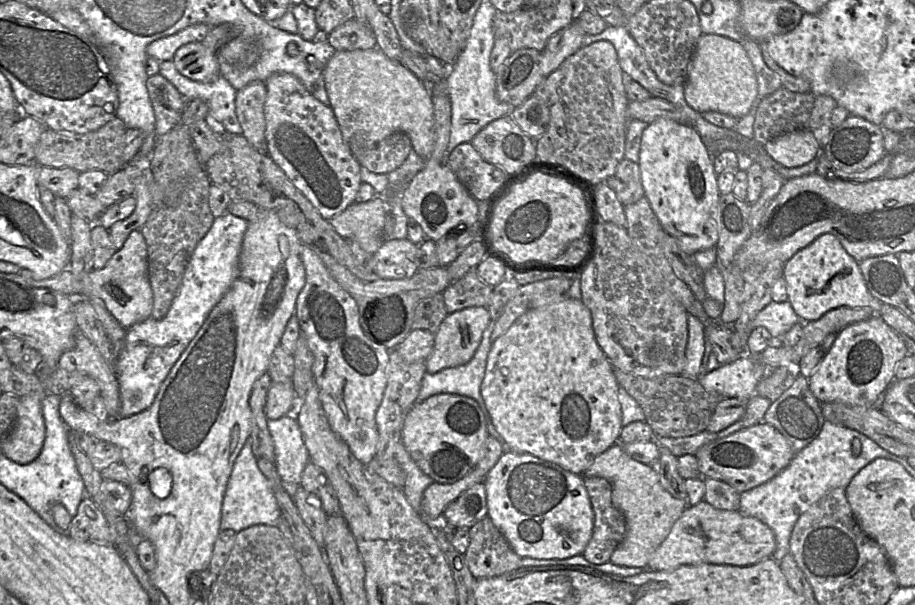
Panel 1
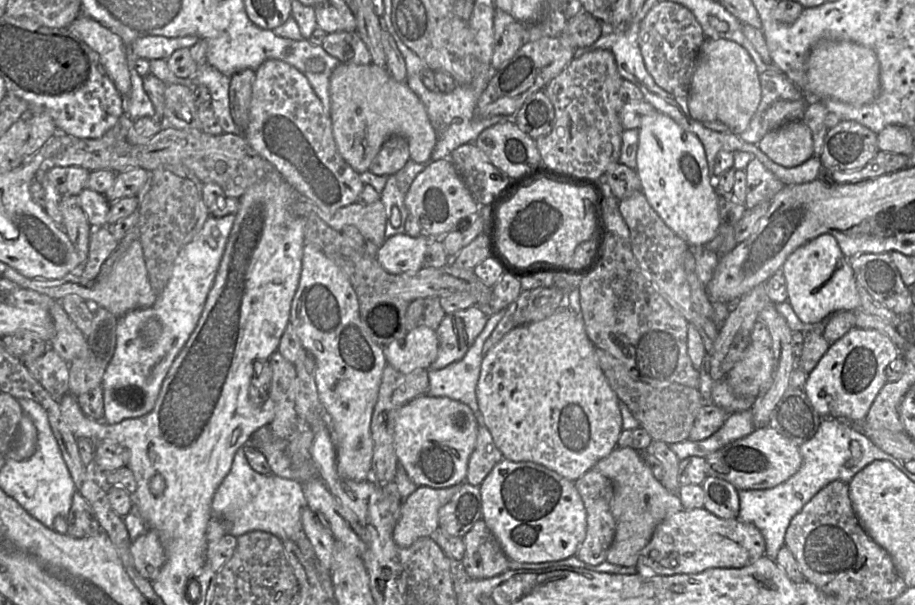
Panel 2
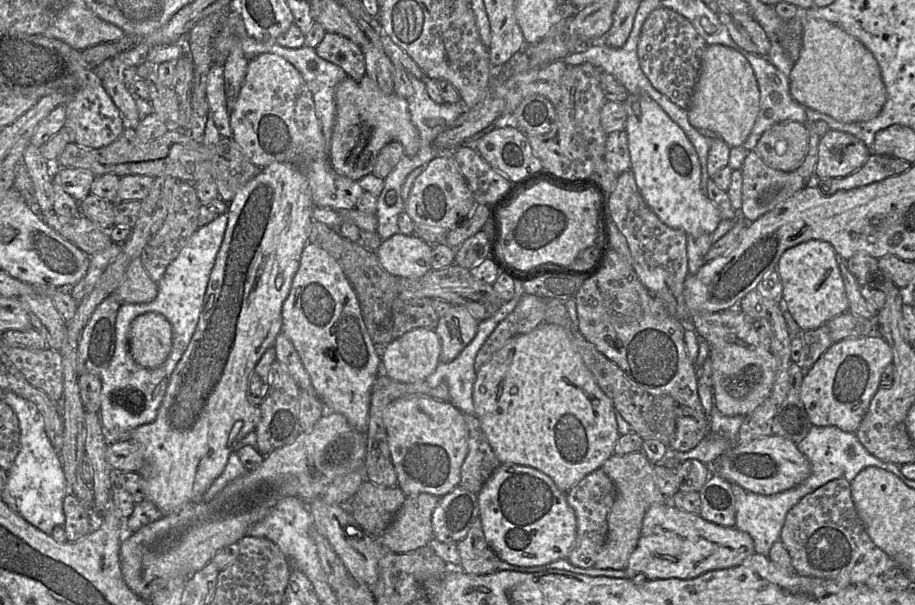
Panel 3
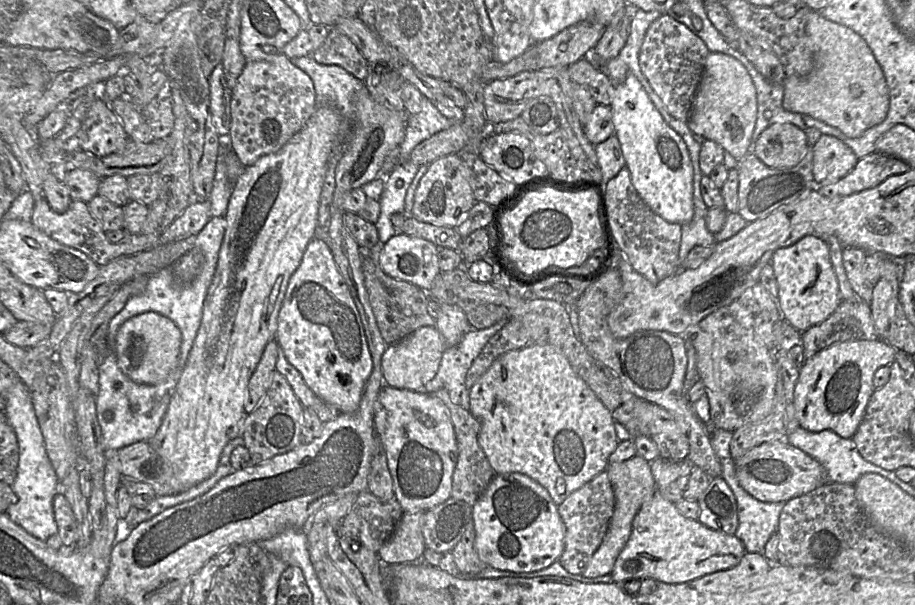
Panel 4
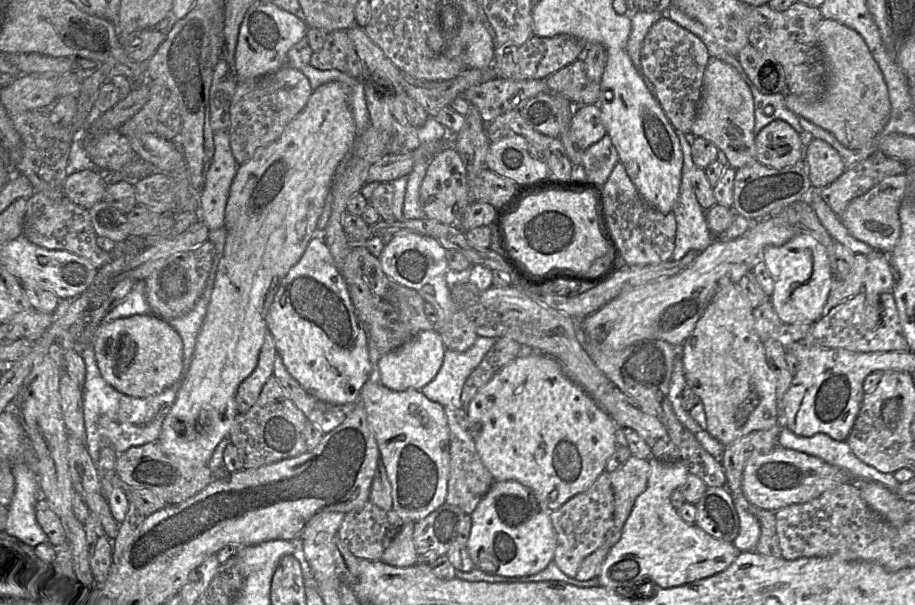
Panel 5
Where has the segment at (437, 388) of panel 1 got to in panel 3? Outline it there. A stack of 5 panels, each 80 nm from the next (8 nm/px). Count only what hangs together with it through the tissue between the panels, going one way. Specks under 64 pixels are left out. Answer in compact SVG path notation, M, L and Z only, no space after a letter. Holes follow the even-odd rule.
M518 287L518 292L517 294L507 303L504 303L501 308L490 318L483 320L479 322L477 332L475 334L475 337L472 339L472 341L460 352L460 354L451 362L448 363L440 363L435 371L426 379L426 382L431 388L436 388L438 387L441 383L445 382L448 387L448 392L450 395L450 402L457 408L459 409L462 413L467 413L470 415L476 415L474 405L473 405L473 385L476 379L476 370L474 368L474 362L475 362L475 357L479 351L479 349L482 347L484 342L487 340L489 335L494 331L494 329L498 326L498 324L505 319L516 307L518 304L522 294L519 291Z

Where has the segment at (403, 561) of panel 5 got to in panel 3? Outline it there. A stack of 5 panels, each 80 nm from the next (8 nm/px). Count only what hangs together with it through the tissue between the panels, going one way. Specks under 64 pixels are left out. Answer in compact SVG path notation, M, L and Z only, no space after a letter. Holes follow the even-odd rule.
M428 493L406 497L383 534L381 547L393 553L406 554L428 545L433 538L432 513L439 501L440 497Z

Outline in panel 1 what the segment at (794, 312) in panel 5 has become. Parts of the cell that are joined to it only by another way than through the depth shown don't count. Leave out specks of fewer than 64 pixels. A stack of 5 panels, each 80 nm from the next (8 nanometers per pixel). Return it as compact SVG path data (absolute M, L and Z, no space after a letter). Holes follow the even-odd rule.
M824 233L803 249L796 252L783 267L788 301L801 321L814 321L828 311L840 306L869 307L879 311L879 302L867 289L859 262L850 256L840 241L831 233Z

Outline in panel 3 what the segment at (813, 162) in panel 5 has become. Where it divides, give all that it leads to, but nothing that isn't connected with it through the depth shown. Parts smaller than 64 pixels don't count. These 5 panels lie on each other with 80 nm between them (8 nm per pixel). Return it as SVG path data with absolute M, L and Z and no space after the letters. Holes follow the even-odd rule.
M829 129L818 144L815 176L818 179L848 176L860 169L871 154L856 136Z

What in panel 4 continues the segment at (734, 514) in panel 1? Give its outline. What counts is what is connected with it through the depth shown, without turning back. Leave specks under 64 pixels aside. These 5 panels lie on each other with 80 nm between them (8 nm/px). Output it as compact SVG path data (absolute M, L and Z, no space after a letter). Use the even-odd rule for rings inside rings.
M658 457L650 462L656 483L654 495L639 509L625 547L616 559L612 572L613 582L622 587L630 580L651 578L669 584L688 582L707 574L736 566L747 553L736 535L716 531L699 520L683 516L675 504L665 499L661 490L680 477L688 476L694 464L689 459L672 461Z

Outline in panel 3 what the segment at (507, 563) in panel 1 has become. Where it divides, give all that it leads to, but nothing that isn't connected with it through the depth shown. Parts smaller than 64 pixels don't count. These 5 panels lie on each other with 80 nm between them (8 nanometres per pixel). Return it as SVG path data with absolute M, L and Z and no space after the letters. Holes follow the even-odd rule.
M480 518L476 519L468 534L457 543L461 557L461 570L469 575L486 575L498 571L499 560L488 545Z

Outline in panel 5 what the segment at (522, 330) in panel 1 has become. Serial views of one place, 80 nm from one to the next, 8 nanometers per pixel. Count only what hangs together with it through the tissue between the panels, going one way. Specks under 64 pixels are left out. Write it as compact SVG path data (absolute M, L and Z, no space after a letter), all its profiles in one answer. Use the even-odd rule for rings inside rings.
M525 352L504 366L478 390L466 410L474 424L476 450L494 481L520 482L551 512L587 490L617 448L617 425L608 413L564 373L557 360L540 352Z

